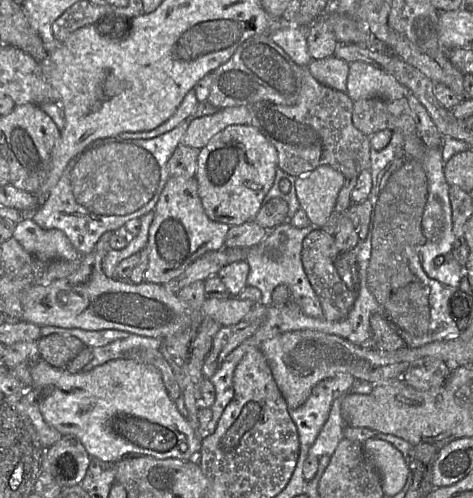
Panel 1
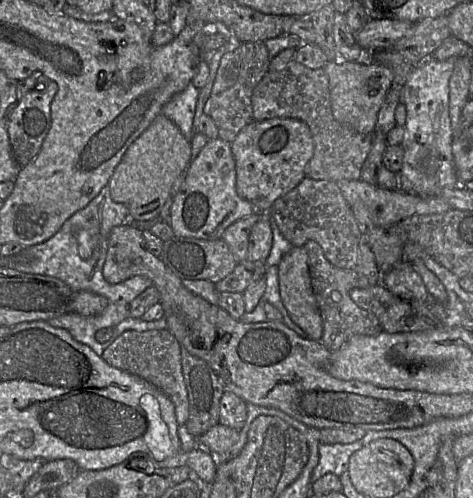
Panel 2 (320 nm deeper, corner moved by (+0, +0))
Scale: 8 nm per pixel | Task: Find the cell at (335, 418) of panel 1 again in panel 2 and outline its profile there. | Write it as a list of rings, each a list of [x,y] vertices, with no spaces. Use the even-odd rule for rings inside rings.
[[[360,441],[332,445],[319,443],[319,461],[313,470],[311,482],[315,482],[328,473],[339,477],[344,472],[347,472],[351,455],[365,445]]]

